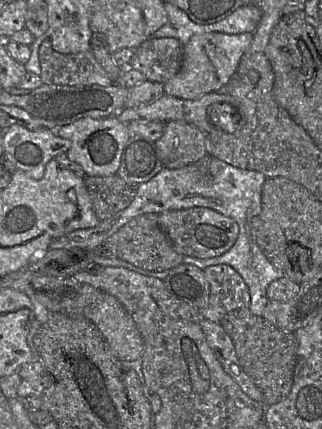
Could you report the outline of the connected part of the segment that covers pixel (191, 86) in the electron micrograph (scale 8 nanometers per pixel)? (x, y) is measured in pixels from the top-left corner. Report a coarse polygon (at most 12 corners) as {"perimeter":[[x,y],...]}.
{"perimeter":[[194,34],[164,94],[223,91],[253,34]]}

